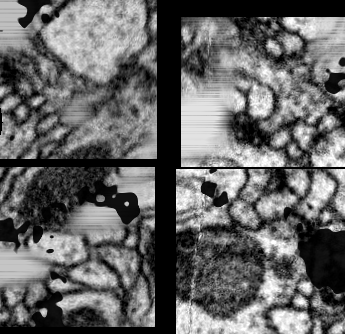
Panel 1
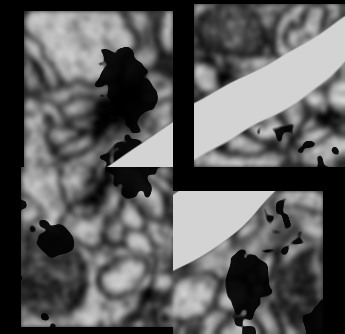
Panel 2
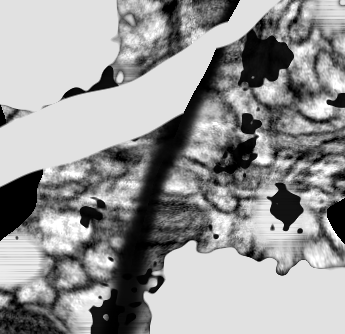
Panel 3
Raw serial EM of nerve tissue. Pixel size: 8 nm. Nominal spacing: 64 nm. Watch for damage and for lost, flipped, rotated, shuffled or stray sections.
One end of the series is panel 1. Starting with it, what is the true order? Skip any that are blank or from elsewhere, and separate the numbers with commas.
1, 2, 3

